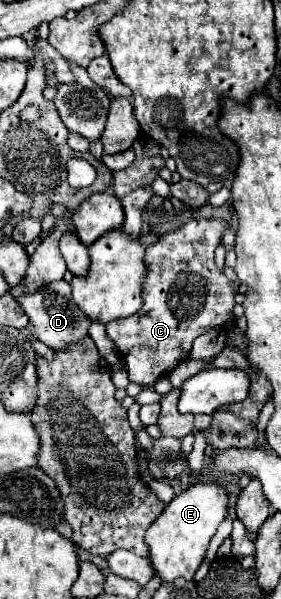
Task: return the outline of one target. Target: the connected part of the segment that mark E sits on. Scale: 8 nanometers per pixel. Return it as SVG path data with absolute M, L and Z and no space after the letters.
M216 483L190 485L184 493L174 497L170 505L166 505L162 515L146 531L148 559L152 563L154 575L158 575L162 583L172 583L178 577L190 581L194 577L194 573L204 561L204 553L212 535L216 533L218 525L226 519L226 507L226 489Z

